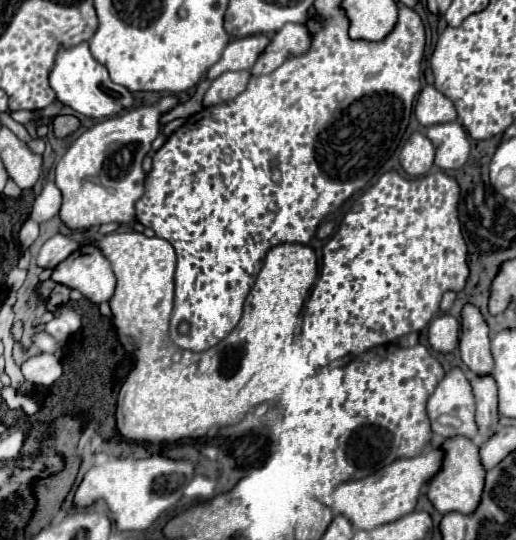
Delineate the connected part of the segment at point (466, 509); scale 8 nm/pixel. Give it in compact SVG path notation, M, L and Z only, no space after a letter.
M446 438L438 448L444 452L444 456L442 456L440 470L428 482L428 492L426 492L428 500L442 514L452 510L462 514L474 512L484 488L484 468L480 462L478 444L472 442L470 438Z

